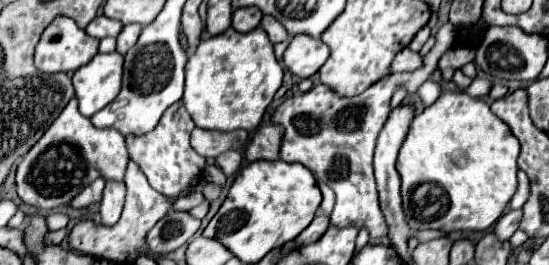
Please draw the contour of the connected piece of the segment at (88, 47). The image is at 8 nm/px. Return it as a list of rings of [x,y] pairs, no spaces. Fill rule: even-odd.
[[[57,16],[41,34],[35,48],[35,66],[41,72],[75,72],[89,64],[99,50],[99,40],[77,26],[73,18]]]

